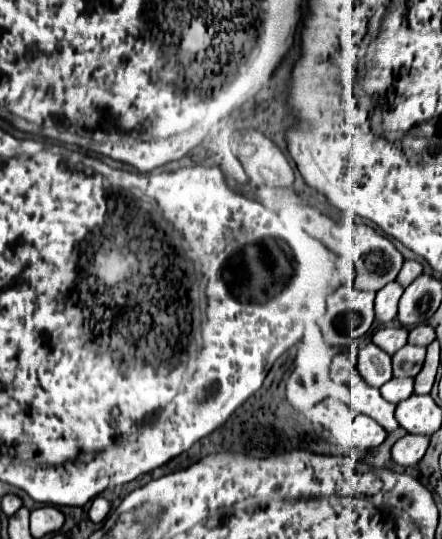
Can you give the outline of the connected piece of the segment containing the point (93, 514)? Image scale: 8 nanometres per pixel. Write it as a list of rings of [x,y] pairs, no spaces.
[[[95,497],[93,503],[91,503],[91,509],[89,509],[89,519],[91,519],[93,523],[101,523],[101,521],[107,517],[109,509],[111,509],[111,505],[109,505],[107,499]]]

